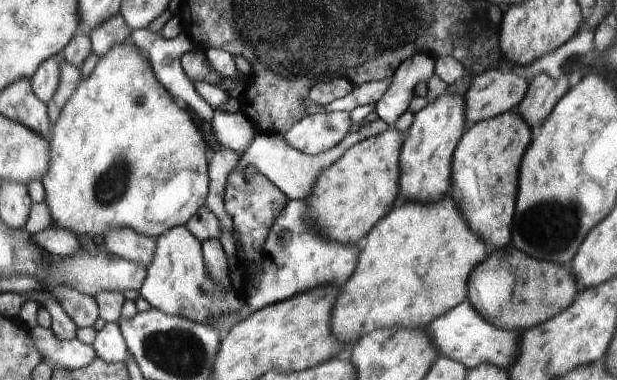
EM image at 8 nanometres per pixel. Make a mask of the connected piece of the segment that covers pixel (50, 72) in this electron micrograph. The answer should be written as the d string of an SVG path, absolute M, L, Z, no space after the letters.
M63 53L52 56L47 61L44 61L42 67L30 79L35 97L39 97L40 101L45 104L54 99L55 93L58 92L60 76L62 76L63 71L61 67L64 63L65 57Z

